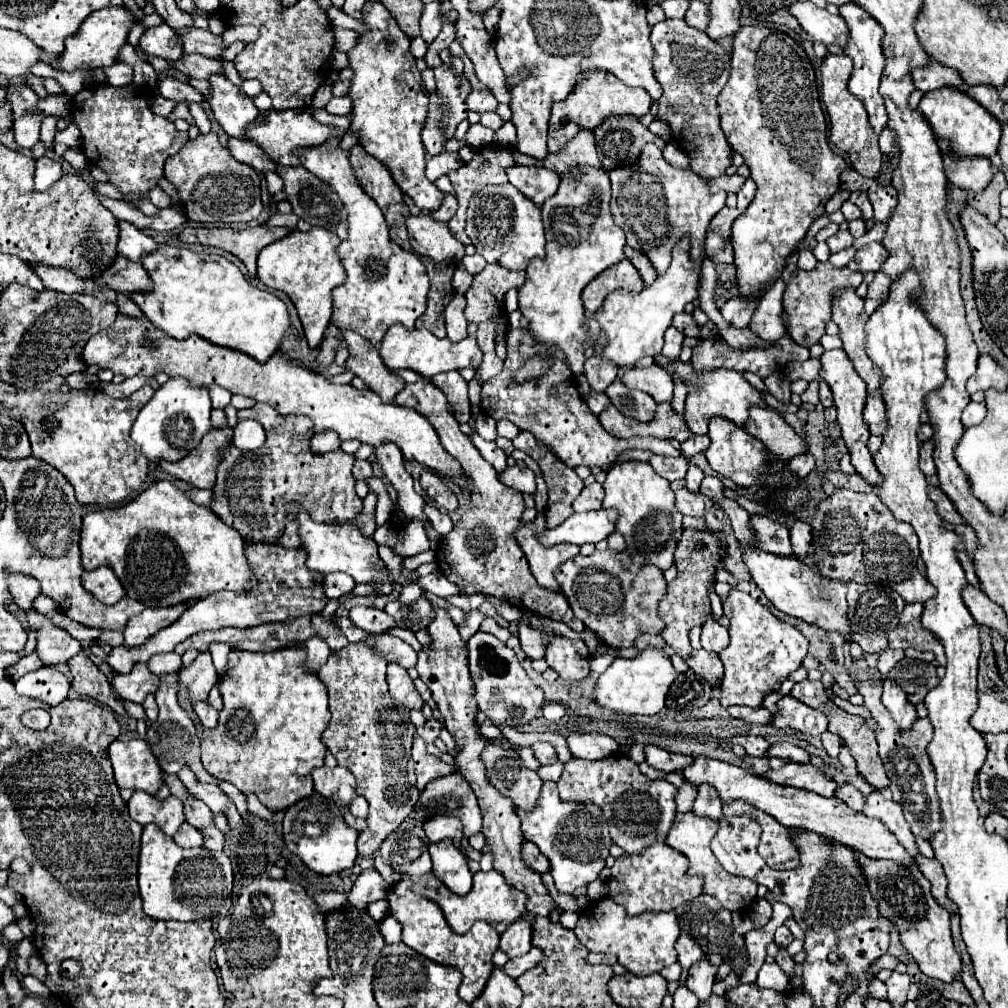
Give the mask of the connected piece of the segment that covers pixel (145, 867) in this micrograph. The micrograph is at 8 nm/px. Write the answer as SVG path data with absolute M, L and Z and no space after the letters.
M155 825L143 827L141 837L141 855L139 855L139 895L143 899L143 911L153 919L175 919L175 921L203 921L203 919L221 919L231 909L231 887L233 887L233 867L231 859L223 851L183 849L173 837L163 835Z

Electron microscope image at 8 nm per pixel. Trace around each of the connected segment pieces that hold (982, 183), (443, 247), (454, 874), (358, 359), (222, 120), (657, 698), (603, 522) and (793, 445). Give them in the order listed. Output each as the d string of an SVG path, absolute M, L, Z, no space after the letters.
M939 141L941 153L943 153L943 163L945 163L945 171L947 171L947 179L959 187L959 189L967 189L973 193L981 193L991 179L995 177L995 167L991 165L991 161L987 157L983 159L963 159L957 161L953 157L947 155L947 145L943 141Z
M411 215L407 219L407 231L413 249L423 257L429 257L433 261L459 261L465 255L465 245L453 239L447 229L447 223L435 221L429 215Z
M443 839L429 845L429 855L433 859L435 877L441 879L455 895L467 895L473 877L469 877L469 867L461 849L457 849L451 839Z
M341 329L339 337L347 343L347 349L349 349L345 369L353 371L359 379L363 379L363 383L371 391L375 391L383 403L391 403L393 397L403 389L403 379L393 375L383 365L379 351L361 335Z
M213 75L211 83L211 97L209 105L213 109L215 119L225 129L229 137L247 139L247 125L255 121L261 111L255 107L253 99L247 97L237 85L233 85L227 77Z
M645 649L635 659L615 659L605 673L599 675L593 699L599 707L625 715L655 715L665 707L667 691L677 677L669 657L661 649Z
M599 509L599 511L573 513L559 527L541 531L537 539L545 547L553 547L561 543L573 543L581 547L585 543L603 541L609 533L613 533L613 529L615 529L615 511Z
M769 405L749 407L749 419L745 421L745 429L761 439L765 447L783 461L789 461L791 457L807 451L805 441L793 431L791 425L785 423L781 413Z

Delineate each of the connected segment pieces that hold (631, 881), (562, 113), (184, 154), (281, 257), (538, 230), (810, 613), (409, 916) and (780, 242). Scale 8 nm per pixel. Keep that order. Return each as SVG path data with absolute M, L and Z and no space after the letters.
M655 843L655 847L647 847L643 855L621 855L615 859L615 865L611 867L611 877L607 879L607 897L623 905L627 915L639 915L645 911L671 911L677 905L701 895L701 881L695 877L685 877L685 871L687 859L679 851L665 843Z
M591 71L587 77L581 79L579 87L565 99L553 105L553 119L549 119L549 153L559 153L565 149L565 145L581 131L589 129L593 131L597 125L601 125L611 113L613 115L635 115L641 119L649 113L651 97L645 89L629 87L621 83L615 75L605 71Z
M213 131L187 141L177 155L169 157L165 161L165 179L179 189L181 203L191 221L249 223L261 213L261 179L257 171L237 161L229 149L217 141Z
M311 227L309 231L291 231L283 239L267 245L257 259L257 277L263 285L271 289L285 291L289 299L295 303L299 311L299 319L303 323L303 331L309 347L317 347L331 319L333 311L333 295L331 291L345 281L345 269L335 255L335 247L339 245L339 237L325 227Z
M491 185L475 193L467 207L467 235L477 253L487 263L497 263L509 271L525 271L533 257L545 257L545 231L541 223L541 209L535 207L513 185Z
M743 549L741 555L745 567L749 569L751 579L755 585L763 591L763 595L773 603L775 609L779 609L785 615L797 617L805 623L817 625L827 631L837 631L845 635L845 641L851 643L851 631L849 631L849 619L847 619L847 601L845 601L845 583L839 583L835 579L827 579L823 575L813 573L809 567L803 567L795 557L783 557L765 553L759 549Z
M407 875L389 887L387 903L389 903L389 915L393 915L403 927L403 943L435 963L459 969L463 973L463 985L459 987L459 997L465 1003L473 1003L473 999L483 991L489 973L493 969L491 957L499 945L499 935L495 927L487 921L477 921L465 935L453 933L437 903L415 893L411 889L411 877Z
M741 27L735 35L733 35L733 53L731 53L731 75L727 85L723 87L723 91L719 93L719 113L721 113L721 129L729 141L729 145L733 147L733 151L737 151L739 155L743 155L745 165L751 169L751 179L757 183L757 193L755 199L751 201L751 205L747 207L747 211L735 219L733 229L731 229L731 243L733 243L733 251L735 251L735 267L737 267L737 283L739 283L739 295L741 299L747 301L757 301L759 295L763 295L765 291L771 289L773 281L777 277L781 277L787 259L795 253L797 243L805 239L809 227L813 225L813 221L821 215L825 215L825 203L831 199L833 193L839 191L839 175L841 171L847 167L847 163L843 161L843 157L835 155L831 151L831 147L827 145L827 125L825 125L825 115L821 111L821 103L819 103L819 93L817 93L817 83L815 83L815 71L811 67L811 61L807 57L807 53L803 51L803 47L789 37L783 31L777 29L767 29L767 27Z

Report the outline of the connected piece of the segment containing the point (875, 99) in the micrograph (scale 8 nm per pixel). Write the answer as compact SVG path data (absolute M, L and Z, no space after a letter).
M847 3L839 7L841 17L847 21L849 25L849 43L845 47L845 55L849 55L853 59L853 73L849 79L849 91L861 99L861 103L865 105L867 113L869 113L869 123L873 127L873 131L877 135L883 133L885 125L887 125L887 113L885 113L885 105L883 105L883 97L879 95L879 81L885 69L885 55L881 49L881 41L883 41L883 27L879 27L875 23L875 19L871 19L871 15L867 15L867 11L863 11L861 7L855 7L855 3Z

